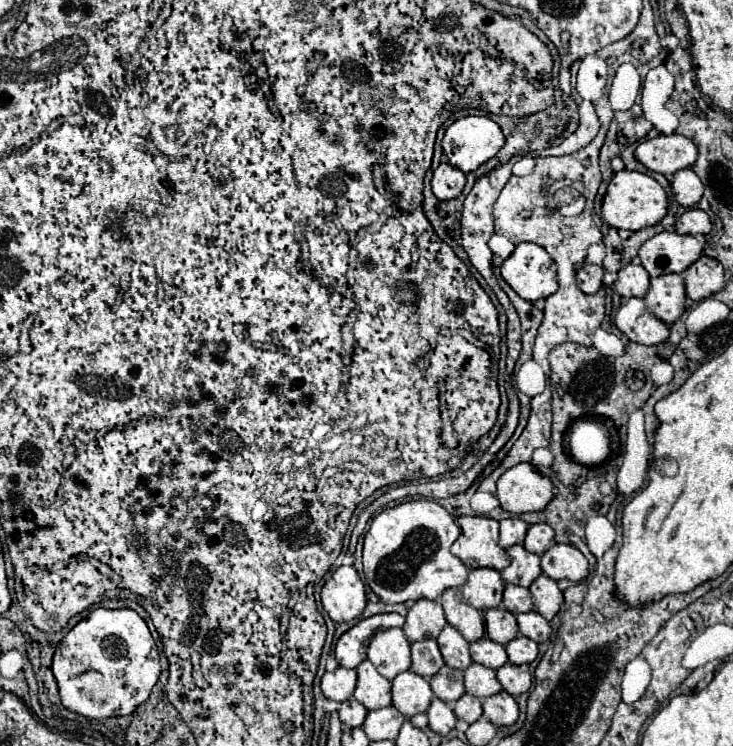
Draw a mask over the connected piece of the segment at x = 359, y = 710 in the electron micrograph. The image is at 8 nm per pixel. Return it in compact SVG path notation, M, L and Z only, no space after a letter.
M354 698L342 702L342 708L340 708L340 720L346 724L346 726L362 726L364 720L366 720L366 714L368 710Z

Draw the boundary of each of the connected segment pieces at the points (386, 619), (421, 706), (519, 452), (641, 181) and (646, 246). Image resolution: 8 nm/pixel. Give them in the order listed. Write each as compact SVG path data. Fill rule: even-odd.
M376 614L360 620L348 632L344 632L342 638L338 640L336 660L344 668L356 668L360 662L366 660L368 644L378 630L386 630L402 624L404 624L404 618L400 614Z
M406 670L392 680L392 706L398 708L406 718L426 712L432 696L430 682L412 670Z
M538 398L532 400L532 414L530 420L524 428L524 432L520 434L520 438L514 442L512 450L508 452L508 456L502 460L502 464L488 476L482 480L480 490L496 494L496 480L512 466L520 464L520 462L530 462L532 452L536 448L548 446L550 444L550 424L552 424L552 412L550 412L550 404L546 404L544 400L538 404Z
M624 168L618 174L614 174L614 178L608 184L600 216L604 224L616 230L640 230L658 224L666 216L666 208L668 208L666 192L652 176Z
M660 232L642 244L638 256L650 276L660 276L682 274L702 256L702 252L704 244L694 236Z

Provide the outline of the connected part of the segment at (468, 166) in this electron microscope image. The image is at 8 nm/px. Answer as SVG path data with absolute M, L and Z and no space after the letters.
M466 116L446 128L442 148L450 164L464 174L476 170L486 160L496 156L504 146L500 126L488 116Z

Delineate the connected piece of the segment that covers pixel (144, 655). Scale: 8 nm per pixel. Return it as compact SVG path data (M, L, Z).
M96 608L58 644L52 664L62 704L86 718L128 716L148 700L160 676L156 642L138 612Z

